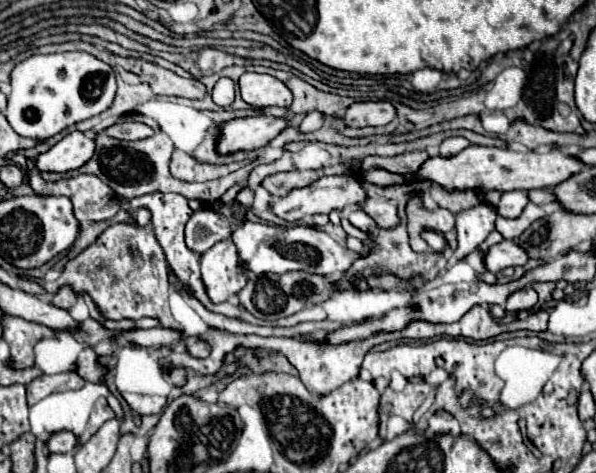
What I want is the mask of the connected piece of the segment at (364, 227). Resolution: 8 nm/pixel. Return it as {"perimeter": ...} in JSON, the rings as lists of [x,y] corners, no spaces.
{"perimeter":[[[354,210],[354,212],[348,216],[348,220],[350,220],[352,226],[356,226],[356,228],[362,230],[362,232],[370,232],[370,234],[378,232],[378,224],[376,224],[368,214],[364,214],[362,210]]]}

